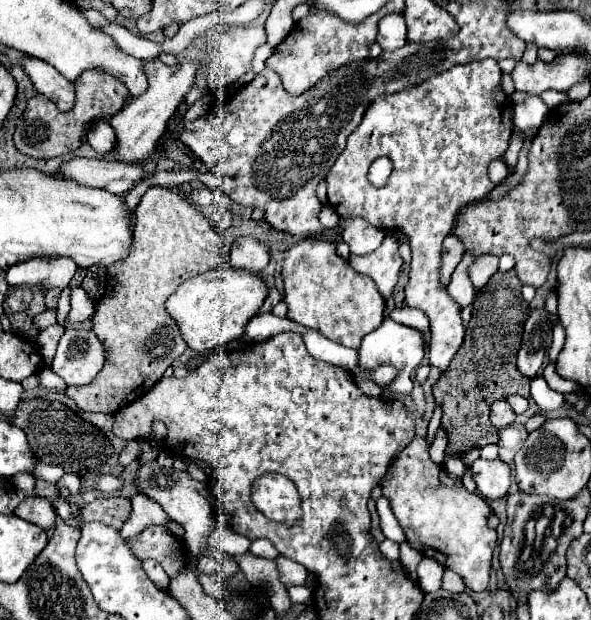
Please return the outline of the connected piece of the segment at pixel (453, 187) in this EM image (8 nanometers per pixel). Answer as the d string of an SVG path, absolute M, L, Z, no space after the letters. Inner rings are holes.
M487 58L453 66L451 70L433 76L429 78L429 82L423 82L411 90L379 96L367 108L361 124L351 134L345 150L327 174L327 198L339 216L361 216L381 230L399 230L403 232L403 236L407 236L413 260L409 282L405 286L405 304L427 314L431 330L429 362L441 372L449 366L465 336L461 306L449 296L447 286L443 286L439 278L443 240L447 238L447 234L451 234L459 212L471 202L481 202L495 188L489 178L489 164L505 156L509 138L513 134L513 102L503 96L501 90L499 62ZM379 156L387 156L393 162L393 174L383 188L375 188L367 182L367 170Z

